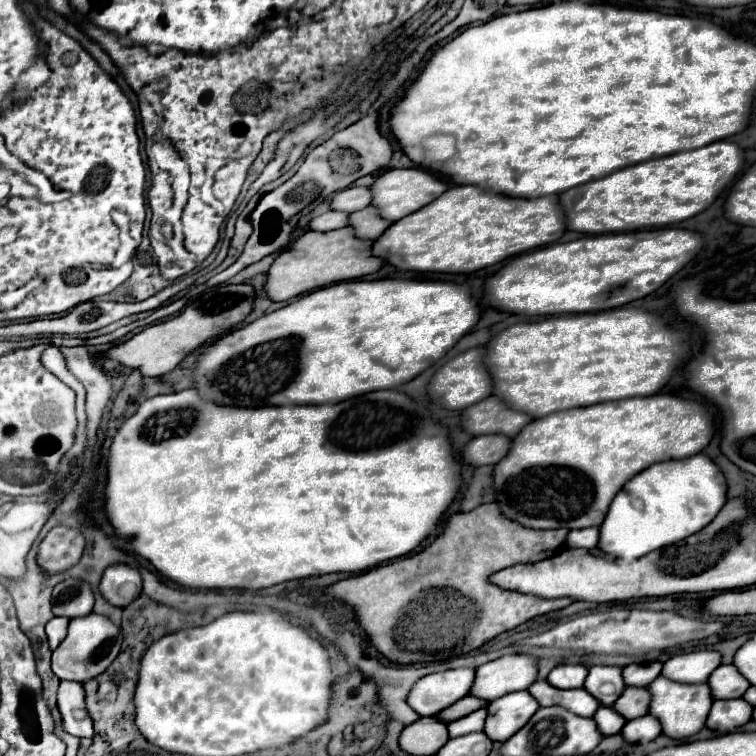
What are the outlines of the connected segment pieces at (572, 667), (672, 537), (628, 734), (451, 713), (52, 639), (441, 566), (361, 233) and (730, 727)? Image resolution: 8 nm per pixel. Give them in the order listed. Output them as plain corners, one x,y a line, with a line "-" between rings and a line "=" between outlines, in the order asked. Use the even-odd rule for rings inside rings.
560,664
548,674
548,682
550,686
560,688
560,690
582,688
586,674
588,674
588,668
582,664
=
696,454
684,460
670,460
670,462
658,462
652,464
648,470
642,470
634,478
630,478
622,490
616,494
616,498
610,504
610,510
600,524
600,544
598,548
604,550
604,554
624,558
624,560
636,560
642,558
648,552
654,552
658,548
670,546
678,540
688,538
690,534
696,534
696,530
702,530
708,522
714,520
714,516
722,510
726,504
726,480
720,472
720,468
704,454
=
646,714
642,718
626,722
624,730
620,730
620,734
622,734
624,742
628,742
628,744
648,744
656,736
662,734
662,726
654,716
=
466,696
466,698
460,698
458,702
454,702
452,706
444,708
440,714
436,714
436,718
440,718
444,724
448,724
448,722
452,722
452,720
458,720
458,718
468,716
470,712
474,712
474,710
478,710
478,708
482,708
482,706
486,706
484,700
=
52,618
46,624
46,636
48,636
50,650
54,650
66,638
66,628
68,628
68,618
=
482,504
470,512
458,512
452,514
446,520
444,526
444,550
440,546
440,536
422,552
414,554
412,558
400,558
390,564
372,568
364,574
358,574
354,578
342,580
326,588
328,594
332,594
336,600
348,604
354,610
358,626
364,630
368,642
376,652
380,652
386,660
394,664
428,664
428,662
442,662
448,656
460,656
470,650
480,648
484,642
492,640
500,632
506,632
510,628
516,628
522,622
528,622
534,616
554,612
560,608
566,608
572,604
570,598
558,598
558,600
544,600
536,596
526,596
518,592
502,590
488,582
488,576
508,568
512,564
532,562
532,560
544,560
554,556
560,546
566,540
568,530
530,530
524,526
516,526
516,522
508,520
500,514
496,504
=
366,206
364,210
358,210
358,212
352,212
348,216
348,224
352,226
352,230
356,232
358,238
362,240
376,240
392,222
388,220
382,220
376,212
376,208
372,206
=
716,700
706,726
716,732
736,732
752,718
752,706
744,700

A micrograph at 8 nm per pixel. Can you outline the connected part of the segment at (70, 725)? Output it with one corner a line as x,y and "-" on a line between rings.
60,682
58,710
62,714
64,732
78,738
92,738
94,728
84,704
84,688
78,682

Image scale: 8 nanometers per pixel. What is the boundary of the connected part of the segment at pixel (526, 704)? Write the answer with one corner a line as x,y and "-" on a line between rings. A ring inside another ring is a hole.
526,690
500,696
486,706
488,716
484,732
492,742
506,742
532,718
538,708
538,702

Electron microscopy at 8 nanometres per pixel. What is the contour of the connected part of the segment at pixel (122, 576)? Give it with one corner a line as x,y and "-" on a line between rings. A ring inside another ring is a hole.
114,564
110,566
100,582
100,594
106,598
116,608
128,606
132,598
138,598
142,592
142,578
136,570
124,566
124,564

